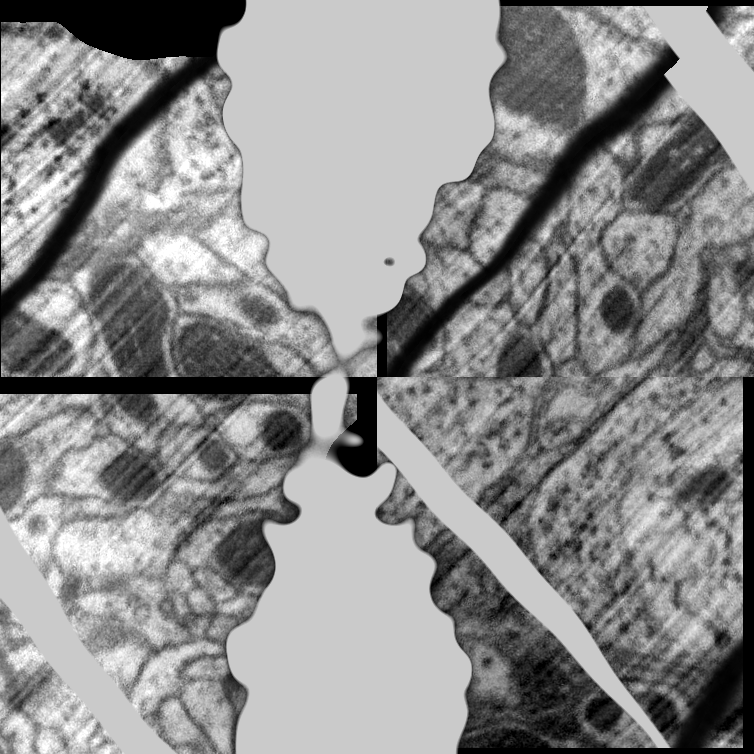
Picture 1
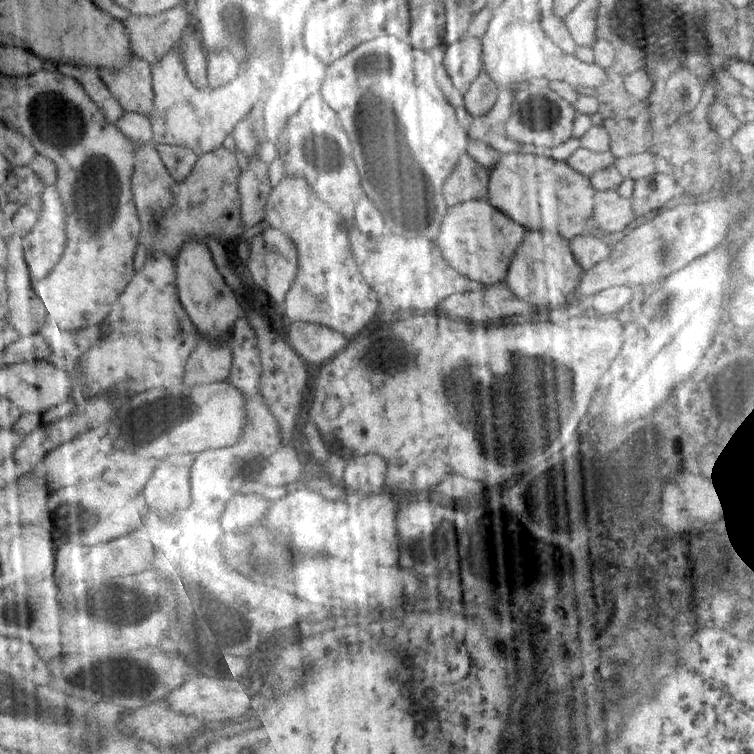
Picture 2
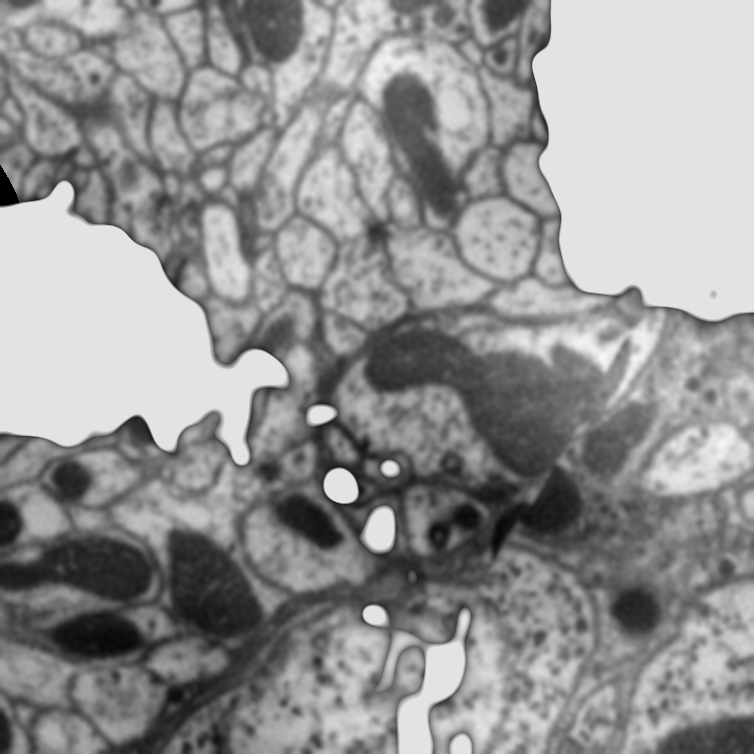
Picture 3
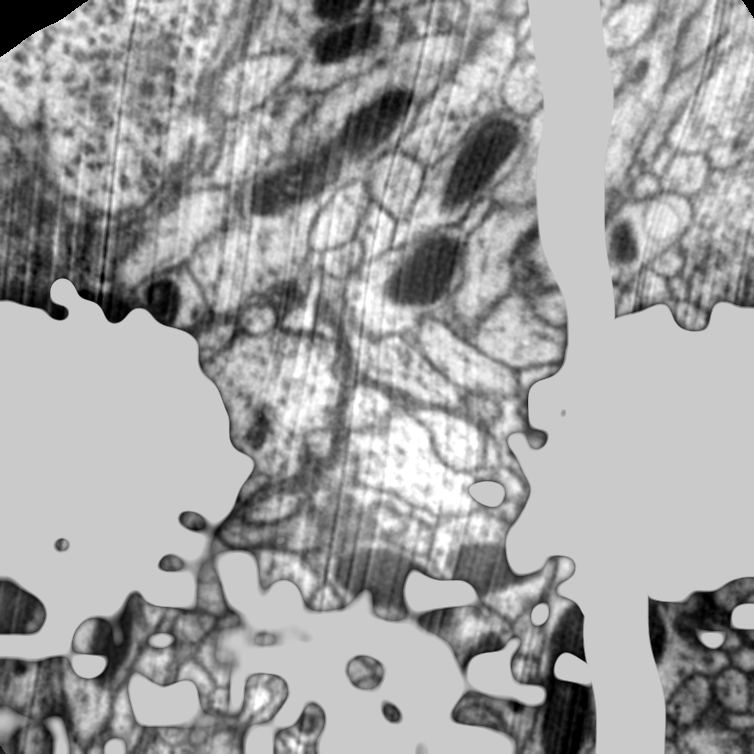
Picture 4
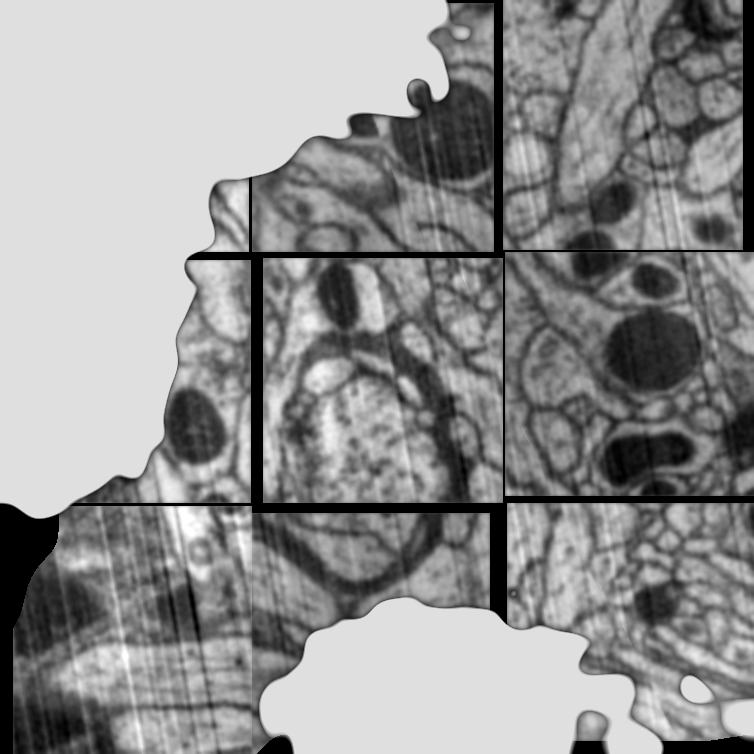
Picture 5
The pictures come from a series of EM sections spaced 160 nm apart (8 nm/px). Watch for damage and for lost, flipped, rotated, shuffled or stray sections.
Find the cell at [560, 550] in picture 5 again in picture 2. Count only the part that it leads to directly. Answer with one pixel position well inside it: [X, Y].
[543, 195]

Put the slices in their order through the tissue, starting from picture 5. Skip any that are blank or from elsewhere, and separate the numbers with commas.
5, 4, 2, 3, 1

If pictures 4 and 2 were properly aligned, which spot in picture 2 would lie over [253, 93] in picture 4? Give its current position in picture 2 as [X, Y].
[245, 674]

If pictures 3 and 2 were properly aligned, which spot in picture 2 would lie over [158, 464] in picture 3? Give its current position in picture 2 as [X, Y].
[127, 459]

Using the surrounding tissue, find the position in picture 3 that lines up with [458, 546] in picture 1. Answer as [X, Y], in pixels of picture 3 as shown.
[650, 579]

